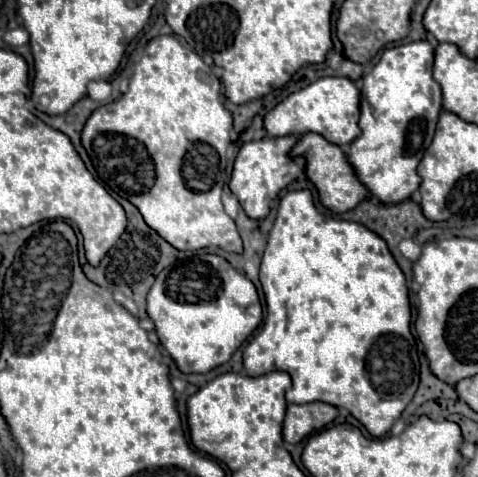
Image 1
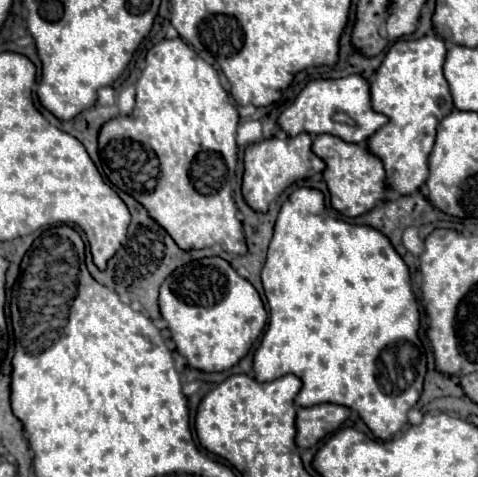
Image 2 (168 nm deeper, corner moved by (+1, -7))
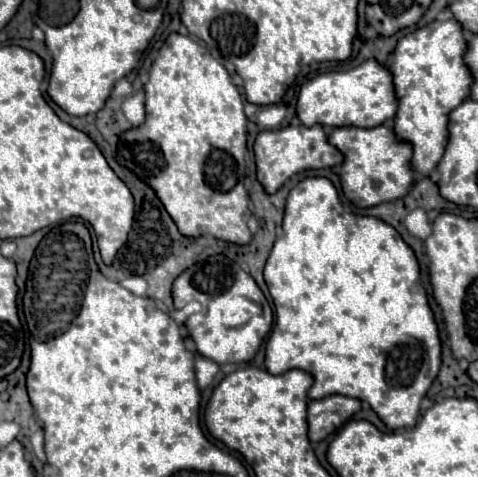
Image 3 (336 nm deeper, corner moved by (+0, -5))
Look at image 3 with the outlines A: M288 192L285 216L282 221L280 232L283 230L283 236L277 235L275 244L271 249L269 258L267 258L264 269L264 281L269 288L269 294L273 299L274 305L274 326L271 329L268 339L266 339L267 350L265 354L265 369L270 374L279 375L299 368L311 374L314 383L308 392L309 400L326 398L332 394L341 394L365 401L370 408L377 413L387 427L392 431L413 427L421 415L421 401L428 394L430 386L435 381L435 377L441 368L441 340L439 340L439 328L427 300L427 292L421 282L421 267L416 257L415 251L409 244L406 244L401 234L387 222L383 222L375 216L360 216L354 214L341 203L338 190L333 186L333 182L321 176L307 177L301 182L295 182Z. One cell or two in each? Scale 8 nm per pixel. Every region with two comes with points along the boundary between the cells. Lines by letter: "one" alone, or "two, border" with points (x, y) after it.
A: one

